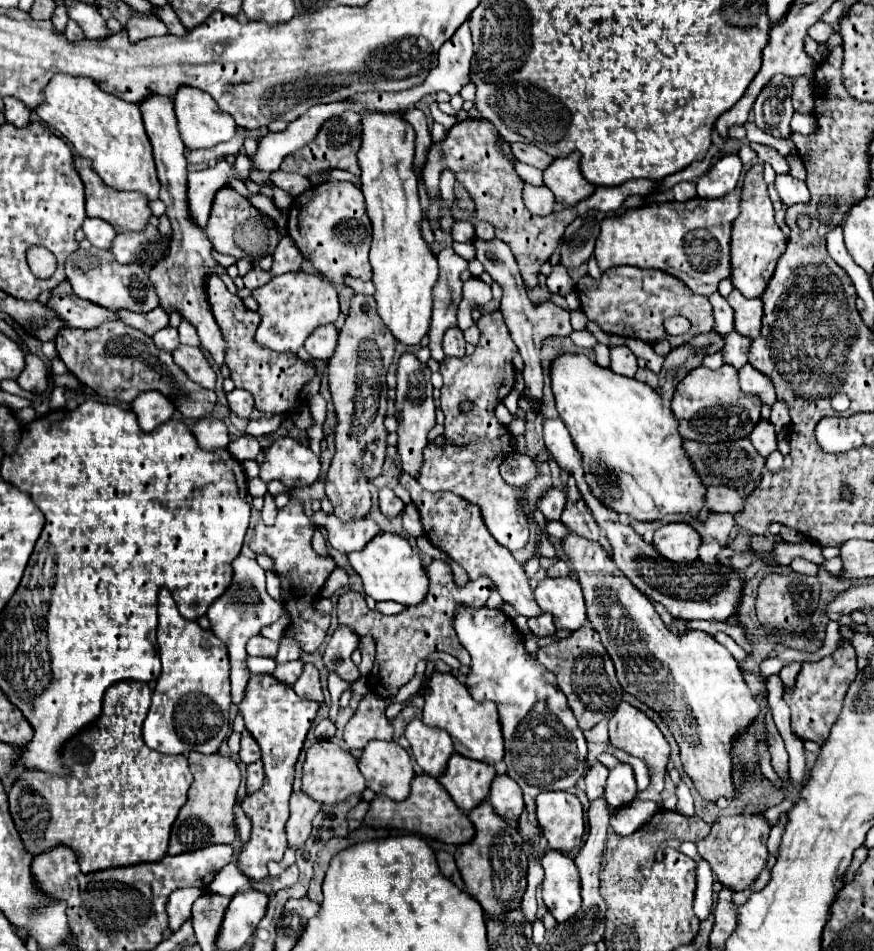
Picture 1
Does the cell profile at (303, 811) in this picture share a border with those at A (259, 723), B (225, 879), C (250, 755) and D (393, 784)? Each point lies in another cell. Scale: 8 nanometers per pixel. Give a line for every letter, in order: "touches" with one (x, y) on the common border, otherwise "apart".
A: touches (286, 821)
B: apart
C: apart
D: apart

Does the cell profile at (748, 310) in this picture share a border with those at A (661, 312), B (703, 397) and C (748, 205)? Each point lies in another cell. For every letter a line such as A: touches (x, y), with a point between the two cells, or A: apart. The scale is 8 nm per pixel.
A: apart
B: apart
C: touches (744, 295)

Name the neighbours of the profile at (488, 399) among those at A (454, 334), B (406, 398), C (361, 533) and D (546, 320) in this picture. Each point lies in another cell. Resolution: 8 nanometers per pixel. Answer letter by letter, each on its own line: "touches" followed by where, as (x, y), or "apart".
A: touches (456, 356)
B: touches (421, 460)
C: apart
D: touches (508, 329)

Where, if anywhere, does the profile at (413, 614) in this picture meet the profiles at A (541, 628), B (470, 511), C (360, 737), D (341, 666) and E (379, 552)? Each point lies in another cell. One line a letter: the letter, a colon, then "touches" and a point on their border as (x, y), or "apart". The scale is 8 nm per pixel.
A: apart
B: touches (485, 576)
C: touches (379, 696)
D: touches (351, 629)
E: touches (426, 591)

